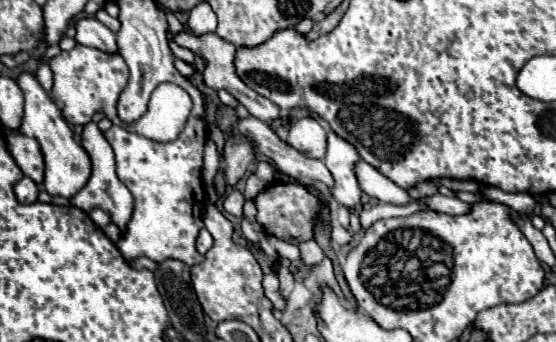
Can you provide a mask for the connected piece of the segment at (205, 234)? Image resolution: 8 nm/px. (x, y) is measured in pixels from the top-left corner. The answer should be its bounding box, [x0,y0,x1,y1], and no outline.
[196,228,212,254]

